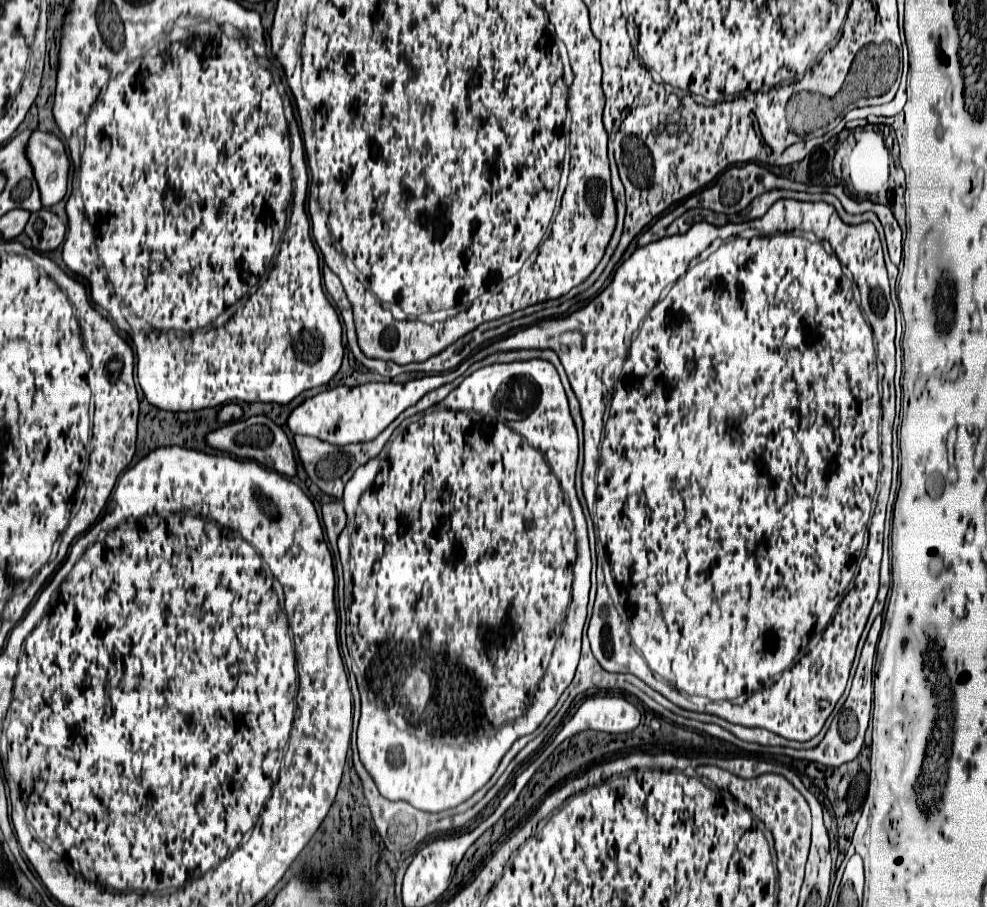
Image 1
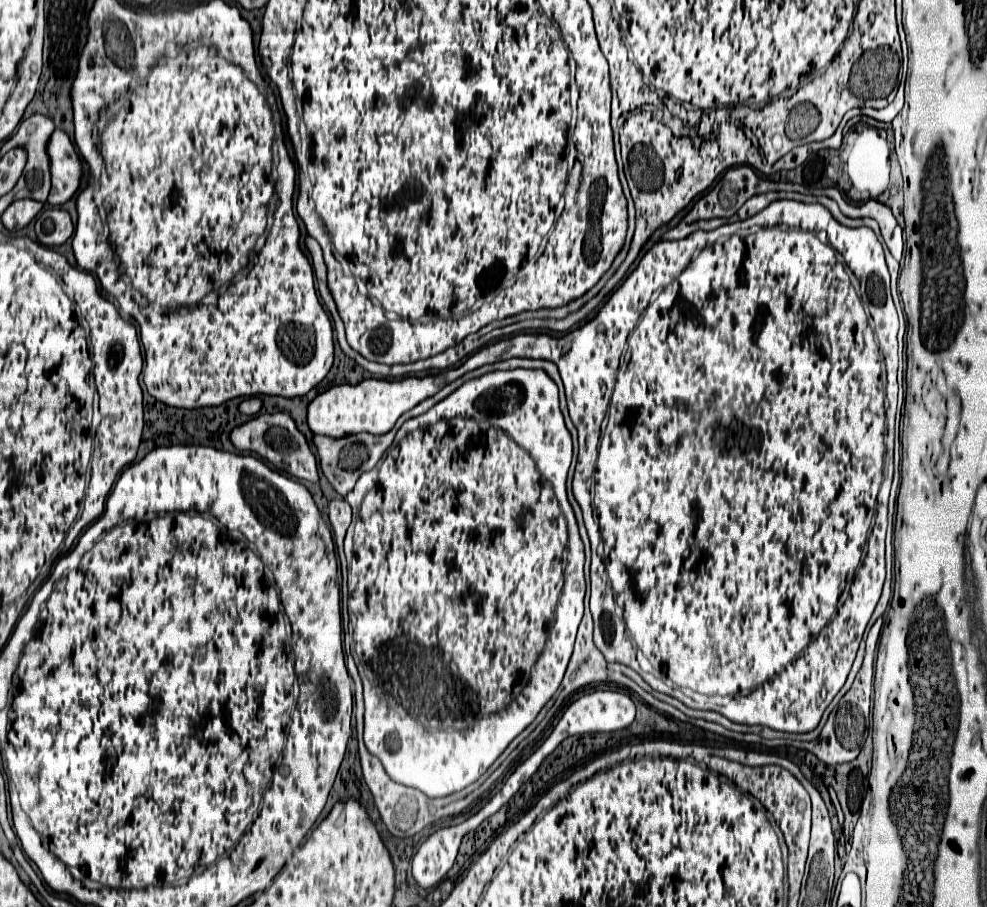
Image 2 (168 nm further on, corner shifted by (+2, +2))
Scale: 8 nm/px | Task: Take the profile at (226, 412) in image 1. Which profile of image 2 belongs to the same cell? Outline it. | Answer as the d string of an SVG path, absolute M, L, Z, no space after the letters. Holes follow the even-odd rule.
M258 397L244 399L240 405L240 413L244 413L244 415L256 415L260 409L262 409L262 401Z

